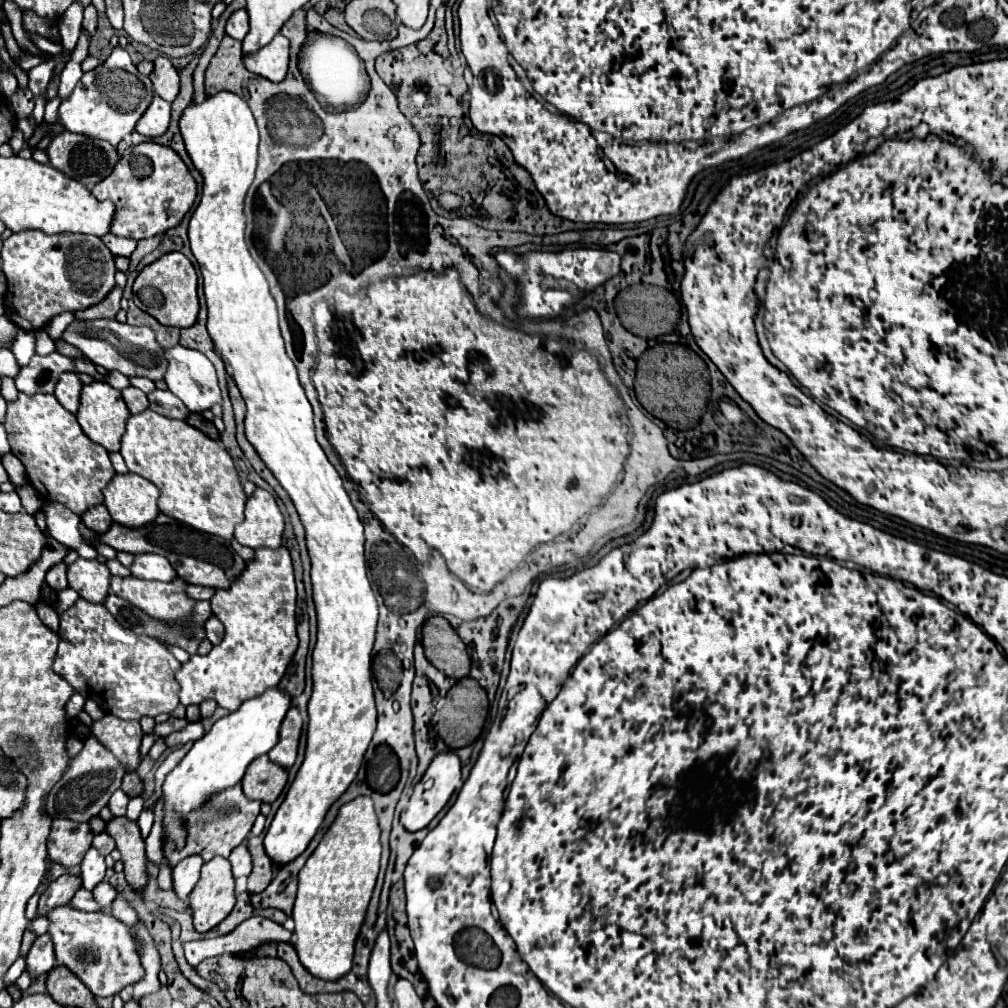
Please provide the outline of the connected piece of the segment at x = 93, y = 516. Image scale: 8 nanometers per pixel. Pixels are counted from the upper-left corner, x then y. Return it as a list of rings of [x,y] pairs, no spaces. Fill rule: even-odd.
[[[98,504],[98,506],[94,506],[94,508],[84,512],[82,522],[90,530],[94,530],[98,534],[104,534],[104,530],[108,530],[108,526],[112,526],[112,516],[108,514],[108,508],[104,504]]]

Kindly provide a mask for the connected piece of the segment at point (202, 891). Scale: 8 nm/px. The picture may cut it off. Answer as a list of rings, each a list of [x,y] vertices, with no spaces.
[[[216,856],[204,864],[202,876],[190,894],[194,928],[208,932],[232,912],[234,904],[234,876],[228,858]]]

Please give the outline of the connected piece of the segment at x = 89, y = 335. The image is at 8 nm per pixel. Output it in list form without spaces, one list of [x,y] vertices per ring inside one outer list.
[[[100,318],[100,320],[74,320],[62,334],[62,338],[76,346],[88,360],[96,366],[104,366],[106,370],[118,370],[124,376],[146,376],[150,380],[164,378],[166,372],[166,358],[164,350],[154,338],[154,332],[146,326],[130,326],[122,324],[114,318]]]

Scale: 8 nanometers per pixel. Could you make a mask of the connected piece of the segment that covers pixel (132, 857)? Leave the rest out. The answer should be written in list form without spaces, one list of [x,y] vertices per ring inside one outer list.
[[[114,816],[106,824],[106,832],[114,838],[116,848],[122,852],[124,876],[134,890],[146,886],[146,844],[136,822],[126,816]]]

